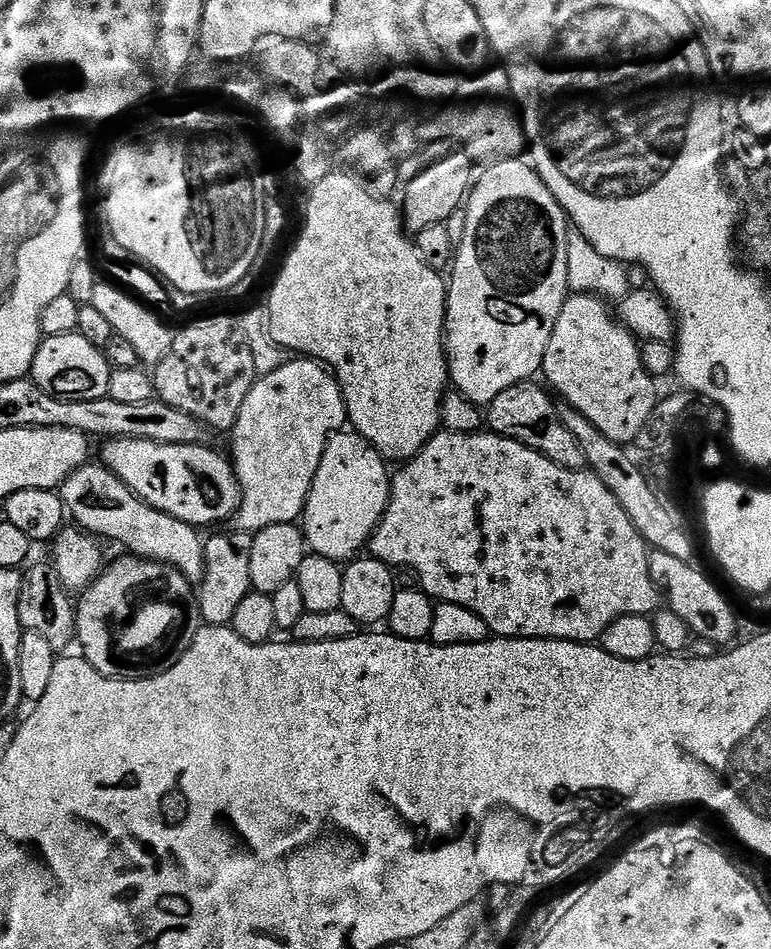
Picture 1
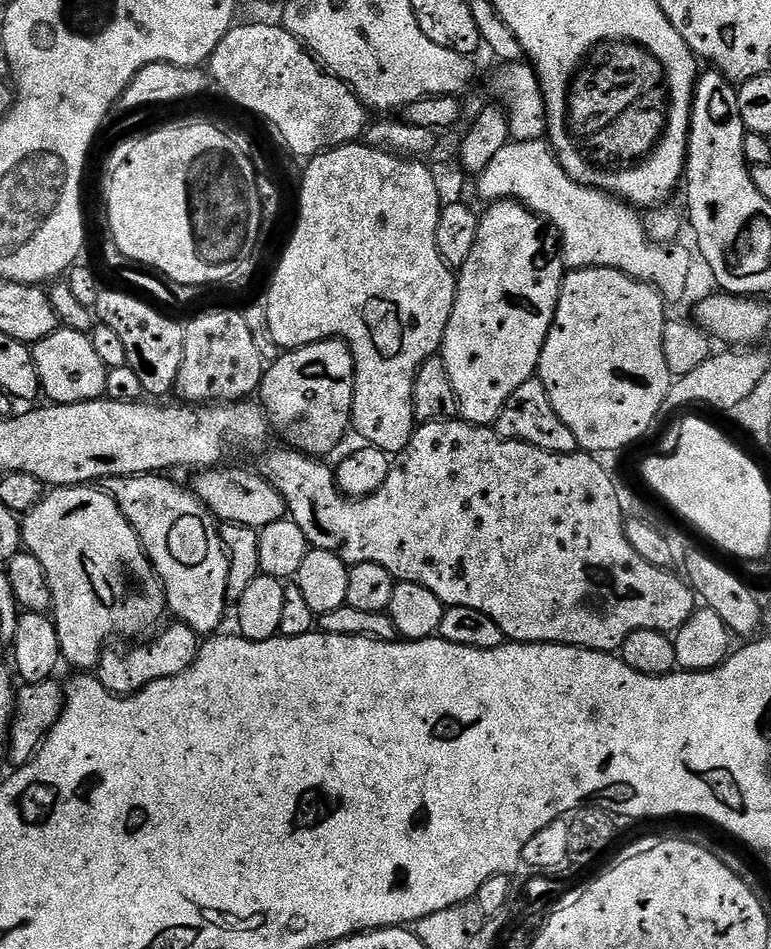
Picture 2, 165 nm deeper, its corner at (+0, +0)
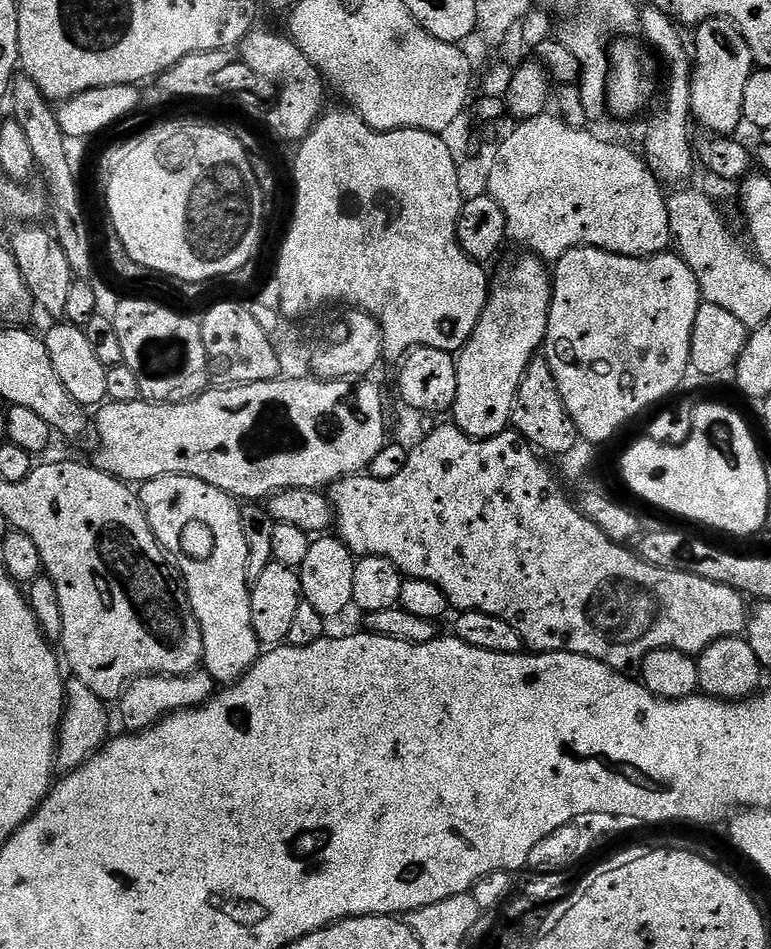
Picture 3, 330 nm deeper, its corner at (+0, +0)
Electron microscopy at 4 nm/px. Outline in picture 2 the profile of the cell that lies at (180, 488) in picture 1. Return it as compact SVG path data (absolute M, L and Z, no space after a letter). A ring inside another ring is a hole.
M217 466L201 471L194 485L196 497L210 509L217 521L225 524L241 524L259 530L270 526L270 522L285 519L288 511L286 502L282 494L278 494L278 490L270 486L270 482L257 476L255 471L243 472L240 468L228 467Z

